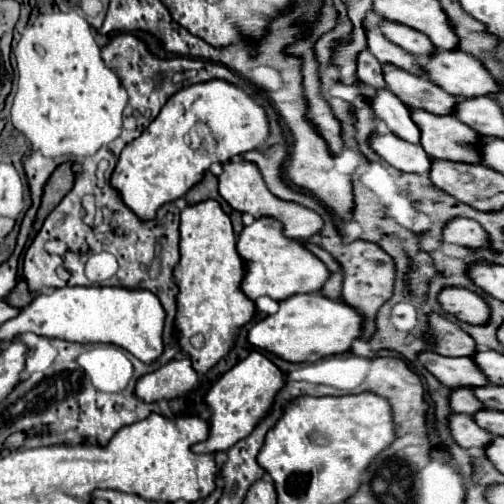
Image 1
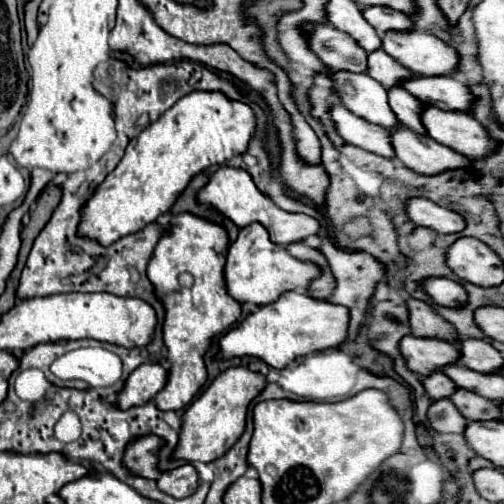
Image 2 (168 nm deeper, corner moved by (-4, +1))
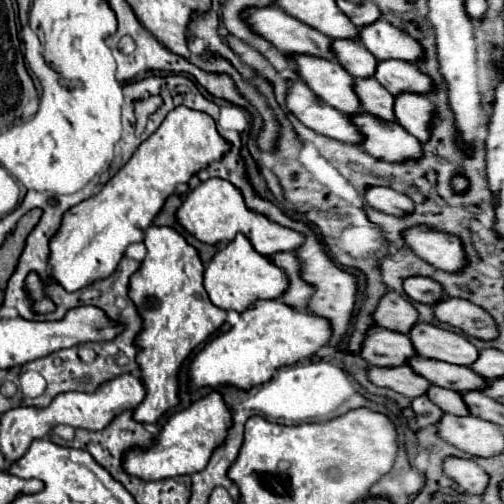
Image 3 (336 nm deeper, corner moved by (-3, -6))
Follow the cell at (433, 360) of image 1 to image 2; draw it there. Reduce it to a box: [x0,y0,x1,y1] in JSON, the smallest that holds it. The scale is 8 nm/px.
[398,335,458,375]

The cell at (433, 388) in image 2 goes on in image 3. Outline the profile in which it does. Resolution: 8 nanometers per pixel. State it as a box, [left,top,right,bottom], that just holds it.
[369,366,431,398]

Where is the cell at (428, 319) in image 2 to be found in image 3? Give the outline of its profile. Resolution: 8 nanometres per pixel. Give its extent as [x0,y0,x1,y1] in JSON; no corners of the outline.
[373,292,419,334]

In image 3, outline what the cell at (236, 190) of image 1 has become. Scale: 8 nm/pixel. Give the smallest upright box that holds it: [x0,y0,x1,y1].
[177,178,305,256]

